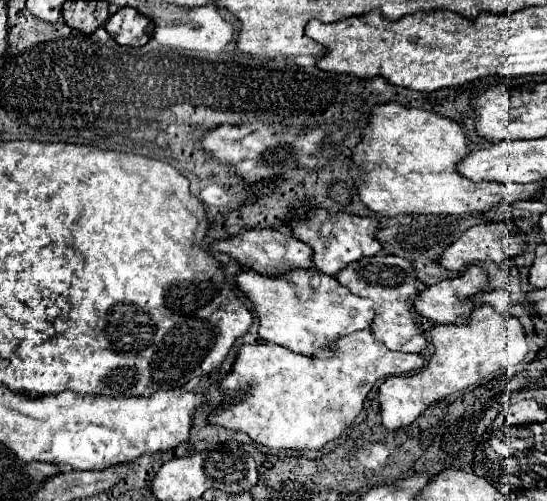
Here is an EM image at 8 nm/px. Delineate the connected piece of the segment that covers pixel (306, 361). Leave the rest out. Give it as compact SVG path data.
M369 329L341 337L333 343L331 349L333 355L321 359L315 355L293 353L291 349L273 343L241 345L233 363L233 371L229 373L229 398L233 402L227 409L223 405L217 411L213 411L209 415L209 423L233 431L243 431L259 445L273 449L321 449L323 445L339 437L353 423L353 419L363 409L367 393L379 379L387 379L391 375L405 375L423 367L421 355L391 351L385 345L377 343Z

